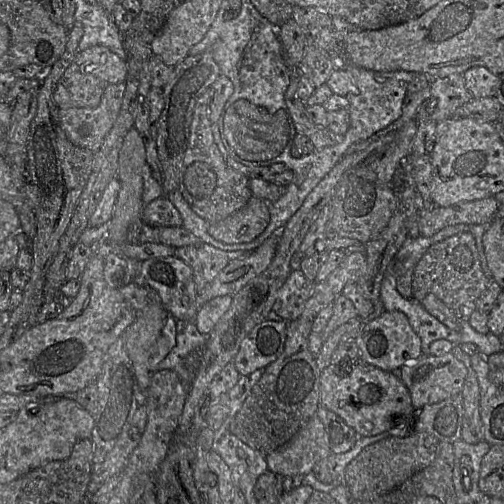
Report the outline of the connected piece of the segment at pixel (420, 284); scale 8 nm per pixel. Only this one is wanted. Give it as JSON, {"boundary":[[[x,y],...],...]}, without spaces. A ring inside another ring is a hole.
{"boundary":[[[463,232],[431,245],[416,263],[412,277],[412,298],[421,302],[426,295],[433,294],[457,310],[463,305],[474,304],[491,281],[492,278],[482,271],[473,235]]]}

